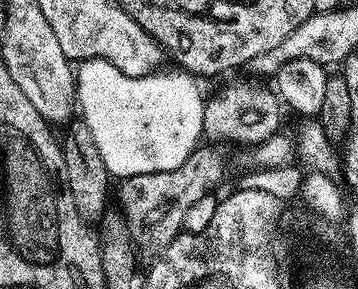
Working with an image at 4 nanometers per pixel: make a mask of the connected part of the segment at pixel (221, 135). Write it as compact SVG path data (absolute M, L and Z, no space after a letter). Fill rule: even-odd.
M261 80L230 81L223 89L205 98L202 107L202 132L211 142L231 141L239 147L258 145L277 134L283 127L284 106L273 88L261 85Z

